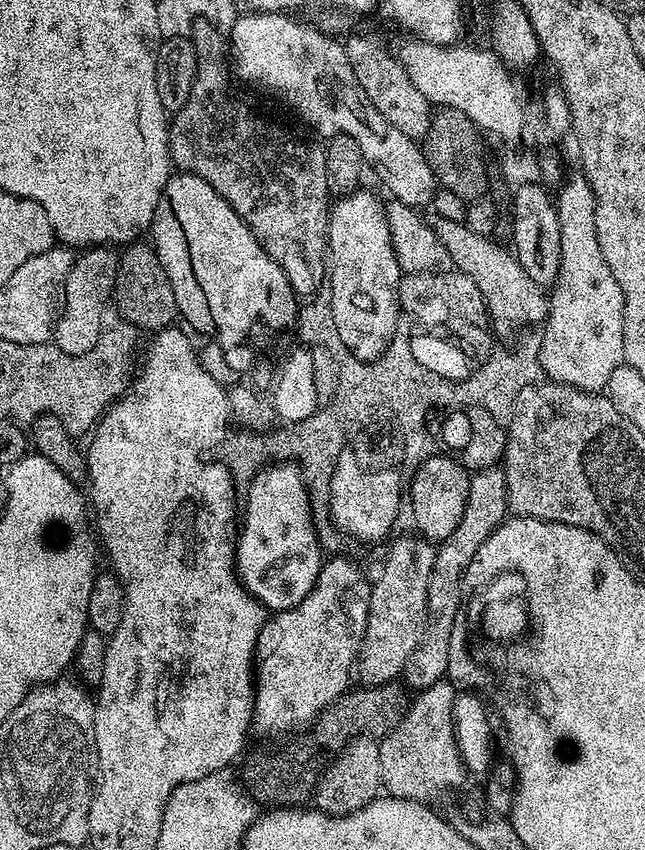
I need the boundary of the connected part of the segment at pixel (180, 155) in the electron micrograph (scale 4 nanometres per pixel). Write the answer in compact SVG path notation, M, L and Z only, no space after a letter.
M201 23L195 29L196 77L190 90L190 98L182 110L171 117L168 126L168 149L172 163L180 172L189 172L214 186L214 190L233 210L240 215L244 225L254 234L254 238L264 247L266 254L286 274L293 292L300 298L317 296L325 287L330 276L328 254L328 218L330 215L330 195L327 190L326 160L323 147L303 144L295 140L284 128L271 124L264 116L259 116L252 108L232 100L228 87L232 80L228 77L230 60L224 57L226 40L214 25Z

